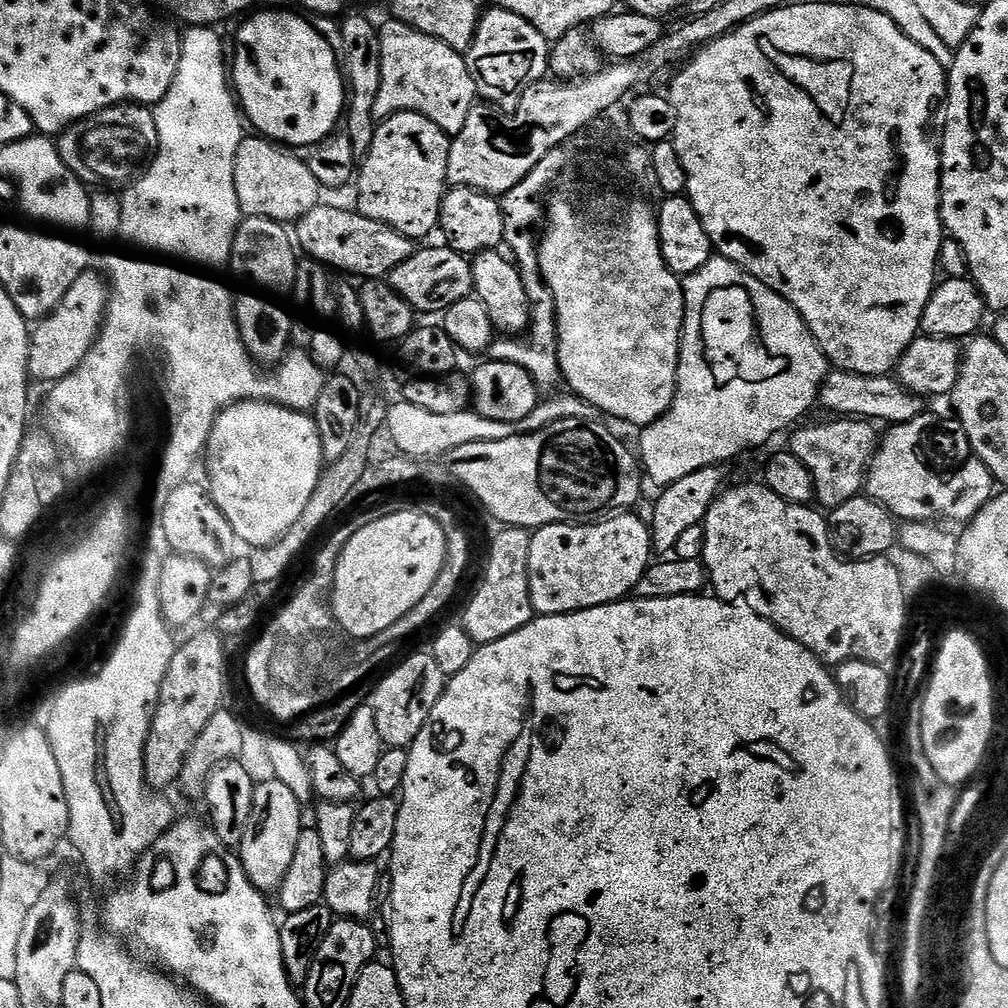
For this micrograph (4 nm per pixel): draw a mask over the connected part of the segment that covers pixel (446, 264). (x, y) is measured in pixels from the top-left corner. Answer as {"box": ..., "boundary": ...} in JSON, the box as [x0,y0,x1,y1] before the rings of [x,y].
{"box":[387,247,474,314],"boundary":[[[421,247],[406,262],[402,262],[395,270],[389,272],[387,283],[417,313],[436,312],[442,314],[454,302],[462,302],[462,298],[473,295],[474,274],[472,262],[463,252],[455,252],[453,248]]]}

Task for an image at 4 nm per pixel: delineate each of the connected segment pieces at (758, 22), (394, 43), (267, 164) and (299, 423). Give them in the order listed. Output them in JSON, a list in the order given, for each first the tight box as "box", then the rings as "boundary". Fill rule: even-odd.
[{"box":[666,2,948,376],"boundary":[[[790,2],[784,8],[775,8],[773,12],[747,20],[734,31],[705,44],[688,62],[666,89],[668,100],[676,111],[676,125],[670,139],[678,150],[678,158],[682,158],[682,166],[686,166],[686,195],[698,218],[702,218],[713,249],[723,259],[734,262],[758,278],[758,282],[786,298],[786,302],[798,310],[810,334],[814,334],[829,365],[863,376],[889,375],[900,363],[904,351],[921,335],[922,314],[938,283],[940,243],[946,239],[946,233],[940,220],[940,154],[937,145],[928,141],[928,123],[936,103],[939,100],[941,103],[948,95],[946,69],[929,50],[911,41],[886,14],[851,2]]]},{"box":[374,18,478,137],"boundary":[[[395,18],[378,28],[380,34],[380,65],[382,66],[382,86],[378,86],[378,98],[374,101],[374,116],[377,121],[386,120],[396,112],[417,112],[430,122],[434,122],[449,137],[460,133],[466,126],[466,118],[470,110],[478,102],[474,78],[470,78],[468,61],[461,53],[455,52],[446,42],[434,38],[430,34],[422,34],[418,29]]]},{"box":[234,138,322,222],"boundary":[[[245,138],[241,142],[234,162],[234,190],[238,194],[241,213],[281,222],[295,222],[310,214],[310,210],[314,210],[314,206],[322,200],[318,178],[310,174],[307,163],[301,157],[299,160],[291,156],[296,154],[267,138],[255,139]]]},{"box":[207,400,326,549],"boundary":[[[259,400],[232,404],[216,419],[207,456],[212,500],[234,526],[237,541],[245,540],[253,549],[275,543],[301,518],[326,464],[311,415]]]}]

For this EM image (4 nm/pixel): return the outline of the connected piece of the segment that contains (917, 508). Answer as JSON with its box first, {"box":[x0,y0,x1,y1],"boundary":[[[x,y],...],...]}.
{"box":[866,414,994,526],"boundary":[[[925,414],[914,418],[914,422],[906,422],[905,424],[894,424],[887,429],[888,433],[883,433],[882,439],[879,441],[876,453],[871,464],[868,465],[868,479],[866,481],[866,495],[870,499],[876,500],[882,507],[887,508],[897,521],[900,522],[948,522],[944,520],[953,520],[959,526],[967,525],[984,507],[989,504],[994,495],[994,481],[992,472],[986,467],[981,460],[976,457],[976,453],[972,451],[972,443],[968,440],[968,435],[964,433],[963,428],[947,424],[940,416],[931,416]]]}

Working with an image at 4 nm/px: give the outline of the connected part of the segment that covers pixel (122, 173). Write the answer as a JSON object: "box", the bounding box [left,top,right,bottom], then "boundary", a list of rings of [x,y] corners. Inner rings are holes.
{"box":[55,102,158,190],"boundary":[[[131,102],[115,104],[112,108],[71,124],[55,141],[64,165],[81,184],[96,190],[120,190],[139,180],[152,165],[158,145],[153,109]]]}

